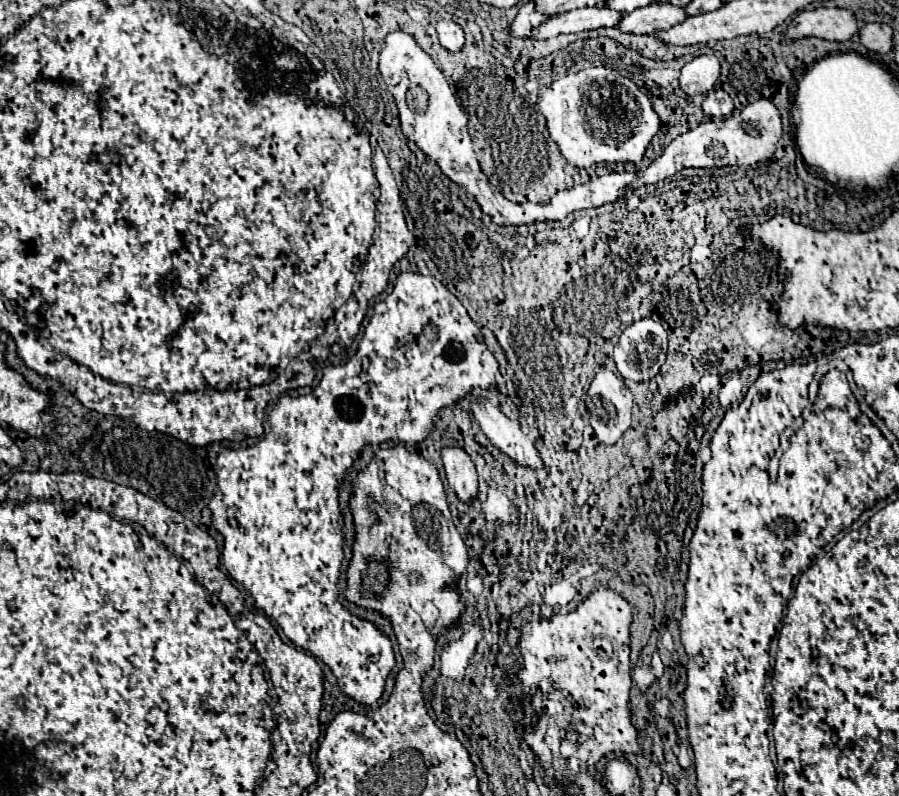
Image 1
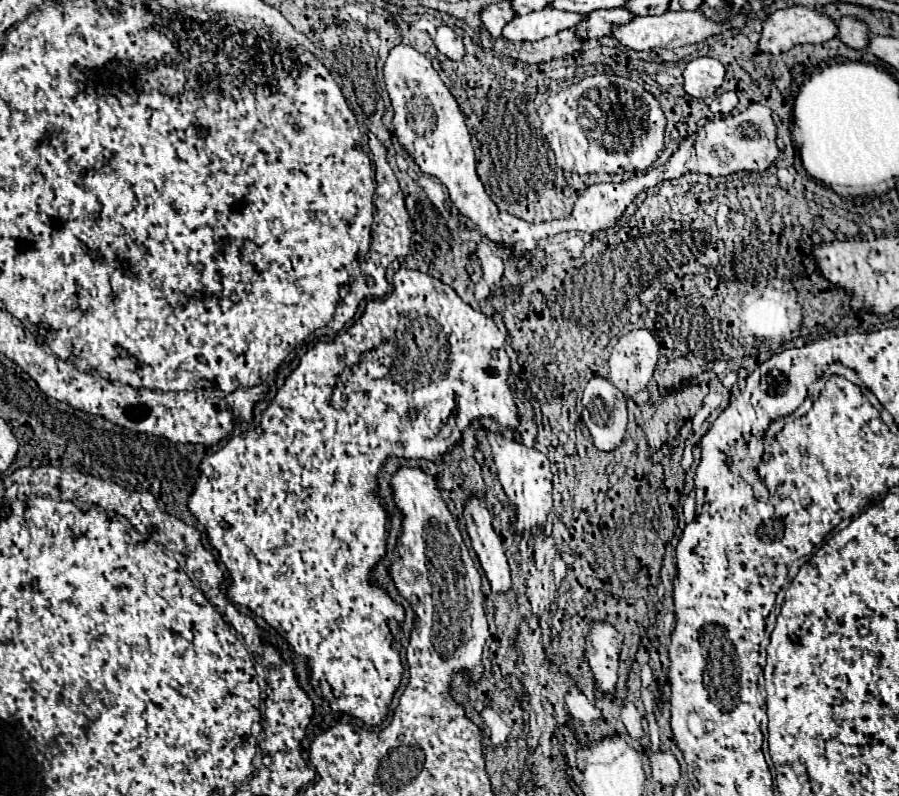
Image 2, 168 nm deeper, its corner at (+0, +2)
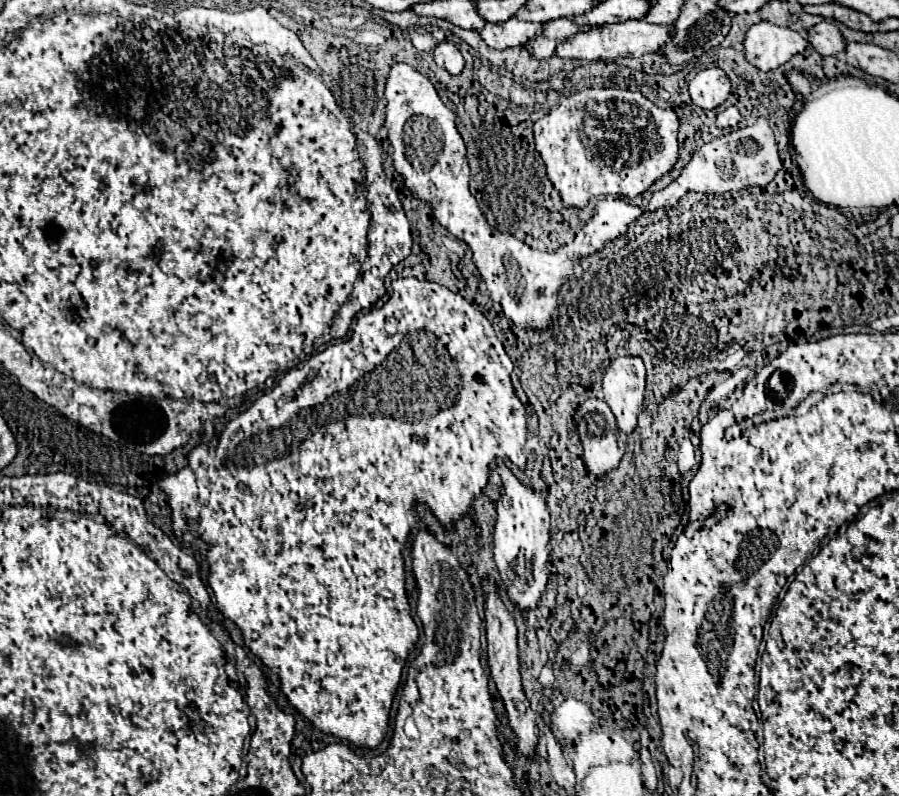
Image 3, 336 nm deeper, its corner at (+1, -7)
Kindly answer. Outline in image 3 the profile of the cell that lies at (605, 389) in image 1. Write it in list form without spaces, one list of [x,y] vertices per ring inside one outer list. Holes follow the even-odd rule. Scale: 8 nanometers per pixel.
[[[586,399],[580,407],[580,415],[584,417],[586,421],[586,431],[580,431],[580,443],[582,443],[582,459],[586,463],[586,467],[590,469],[590,473],[594,475],[606,475],[610,473],[612,469],[618,467],[622,455],[624,455],[624,439],[616,427],[616,419],[614,419],[614,413],[610,411],[610,407],[602,401],[602,399]]]

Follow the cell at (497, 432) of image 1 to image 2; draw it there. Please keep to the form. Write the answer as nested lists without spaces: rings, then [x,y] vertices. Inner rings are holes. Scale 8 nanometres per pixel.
[[[487,432],[487,440],[493,448],[493,460],[497,464],[499,470],[499,482],[503,486],[503,490],[509,496],[511,506],[515,508],[515,522],[511,524],[511,528],[521,534],[521,532],[529,532],[529,534],[539,534],[541,526],[547,520],[547,514],[551,512],[551,462],[549,458],[535,450],[525,446],[519,440],[507,440],[503,438],[499,432]]]

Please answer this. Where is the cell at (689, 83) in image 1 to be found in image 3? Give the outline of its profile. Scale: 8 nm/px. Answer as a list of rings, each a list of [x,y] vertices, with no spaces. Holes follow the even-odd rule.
[[[710,67],[700,71],[692,81],[690,81],[690,97],[692,101],[702,107],[702,109],[716,109],[722,105],[728,95],[730,95],[730,79],[726,73],[718,67]]]

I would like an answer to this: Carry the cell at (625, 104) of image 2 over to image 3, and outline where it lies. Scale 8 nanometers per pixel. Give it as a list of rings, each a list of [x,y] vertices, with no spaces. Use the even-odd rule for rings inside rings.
[[[584,89],[564,99],[532,127],[546,175],[566,207],[584,209],[592,197],[638,197],[678,161],[678,115],[648,101],[640,91]]]

